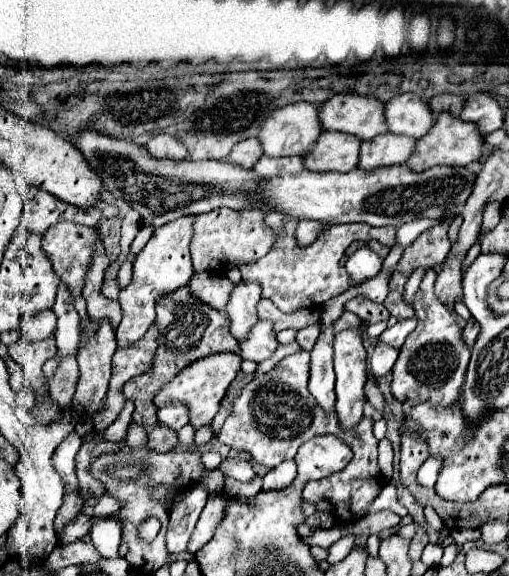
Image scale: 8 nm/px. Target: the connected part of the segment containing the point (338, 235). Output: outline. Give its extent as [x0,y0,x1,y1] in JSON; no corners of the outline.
[239,221,395,313]

